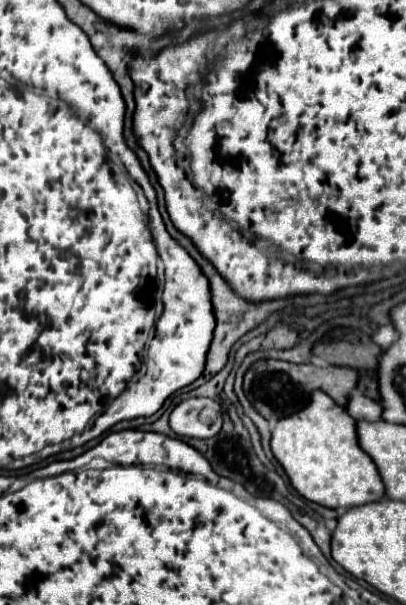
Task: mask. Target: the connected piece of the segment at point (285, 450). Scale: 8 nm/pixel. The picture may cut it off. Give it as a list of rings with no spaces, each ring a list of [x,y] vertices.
[[[315,391],[311,393],[311,401],[301,411],[283,417],[277,421],[273,433],[271,433],[271,451],[275,459],[285,469],[291,485],[309,501],[319,503],[329,509],[351,509],[363,503],[381,501],[385,497],[385,487],[379,477],[379,471],[371,457],[359,447],[357,443],[357,431],[355,421],[349,417],[349,413],[337,405],[327,393]]]

